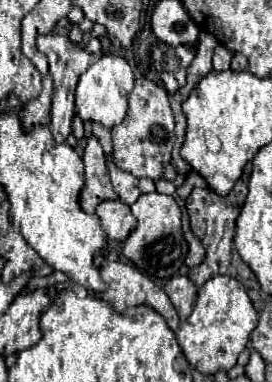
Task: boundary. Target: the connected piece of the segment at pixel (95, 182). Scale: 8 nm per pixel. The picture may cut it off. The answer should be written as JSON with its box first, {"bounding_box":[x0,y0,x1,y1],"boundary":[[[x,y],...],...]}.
{"bounding_box":[79,137,117,213],"boundary":[[[89,137],[83,149],[83,163],[85,163],[85,185],[79,193],[79,203],[85,213],[95,213],[95,207],[101,201],[117,199],[117,193],[111,187],[105,155],[97,137]]]}

